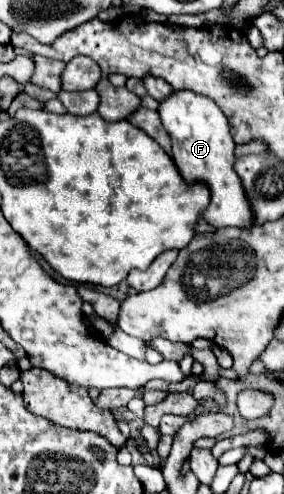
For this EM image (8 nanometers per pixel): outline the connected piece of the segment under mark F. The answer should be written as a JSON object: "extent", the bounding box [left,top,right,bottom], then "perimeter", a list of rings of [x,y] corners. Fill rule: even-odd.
{"extent":[159,90,255,228],"perimeter":[[[179,90],[159,104],[159,116],[165,130],[171,134],[173,160],[185,182],[187,184],[201,182],[211,192],[211,202],[201,212],[201,218],[213,228],[225,228],[225,226],[251,228],[255,224],[253,222],[255,216],[249,198],[245,194],[245,188],[241,184],[241,178],[233,168],[235,142],[231,138],[225,114],[215,106],[213,100],[199,96],[195,92]]]}

